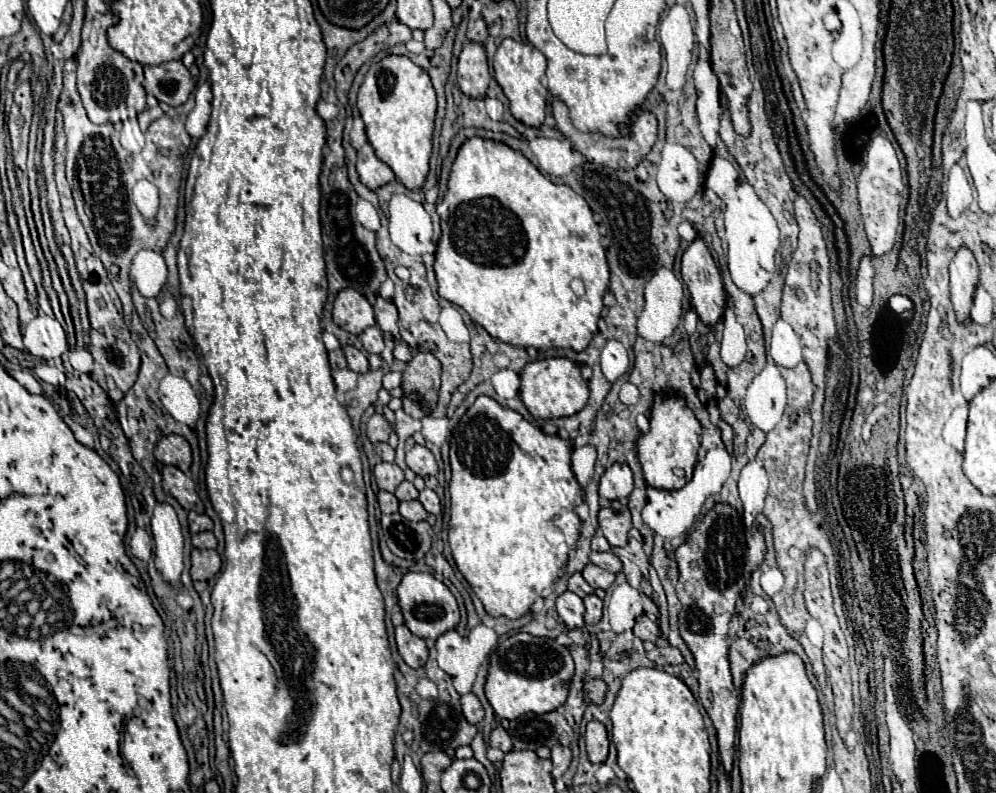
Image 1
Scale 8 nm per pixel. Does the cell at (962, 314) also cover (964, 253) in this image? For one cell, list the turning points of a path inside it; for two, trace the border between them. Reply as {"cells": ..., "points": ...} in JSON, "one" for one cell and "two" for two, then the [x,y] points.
{"cells":"one","points":[[960,293]]}

